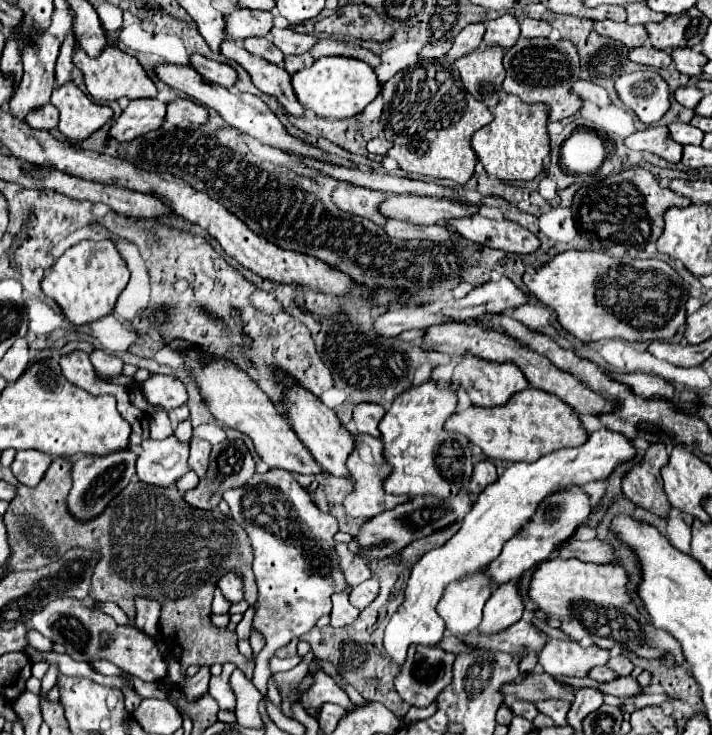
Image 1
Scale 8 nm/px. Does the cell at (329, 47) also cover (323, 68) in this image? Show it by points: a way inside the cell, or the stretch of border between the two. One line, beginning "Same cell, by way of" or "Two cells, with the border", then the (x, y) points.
Two cells, with the border (316, 59), (331, 56), (351, 57), (366, 62), (369, 66), (371, 66), (371, 68), (374, 69)

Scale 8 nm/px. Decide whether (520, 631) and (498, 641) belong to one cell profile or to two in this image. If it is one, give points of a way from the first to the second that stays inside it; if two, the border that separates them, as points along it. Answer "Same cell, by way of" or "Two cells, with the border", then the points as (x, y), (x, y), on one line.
Same cell, by way of (509, 636)

